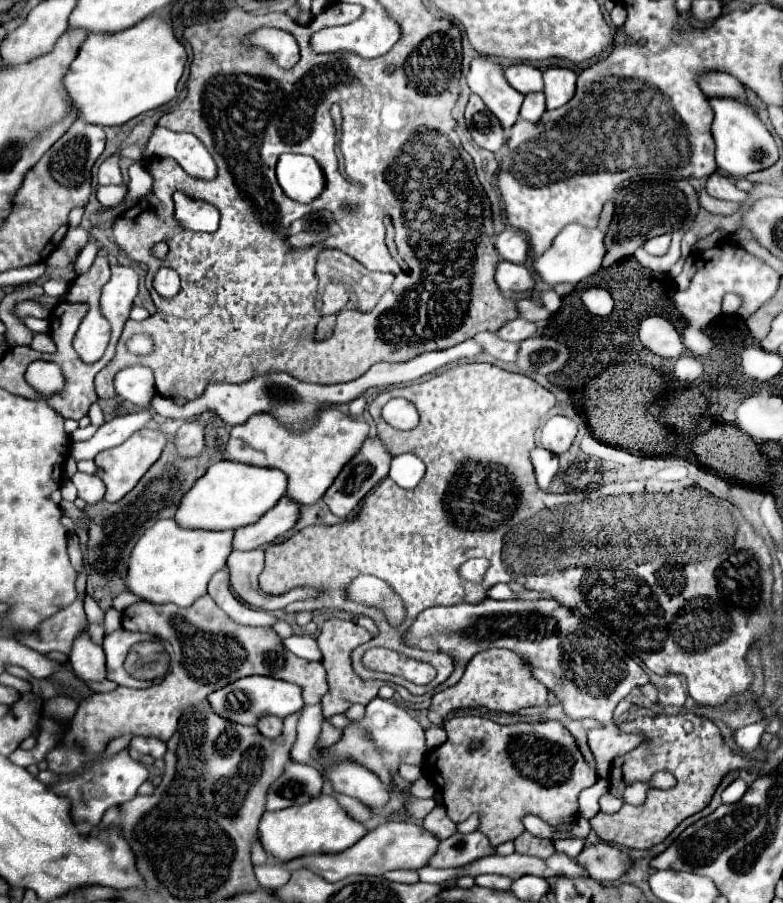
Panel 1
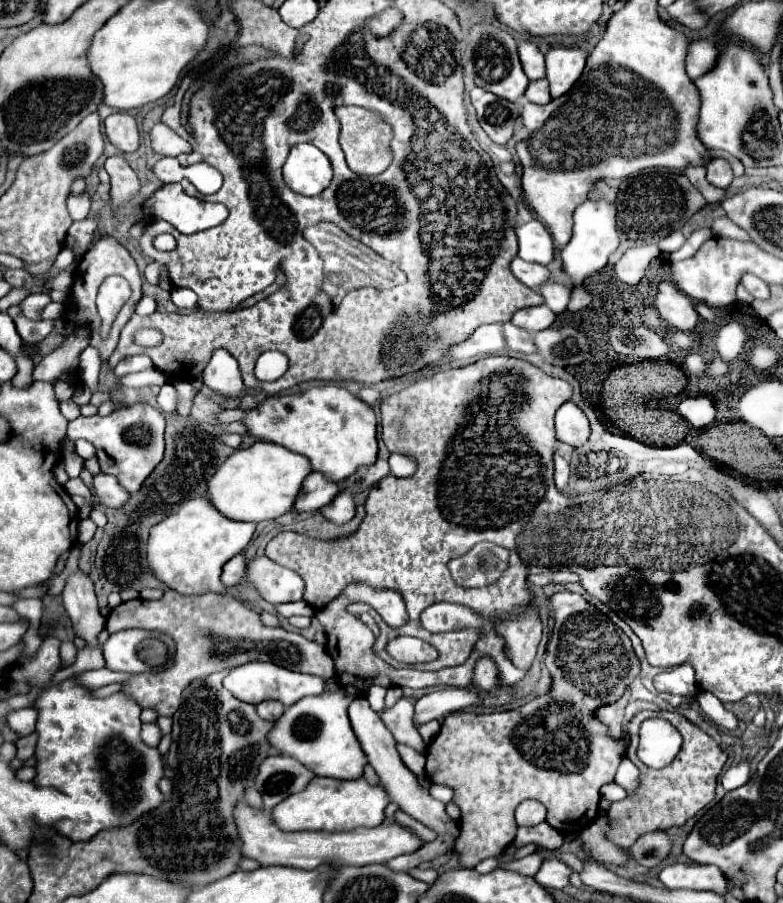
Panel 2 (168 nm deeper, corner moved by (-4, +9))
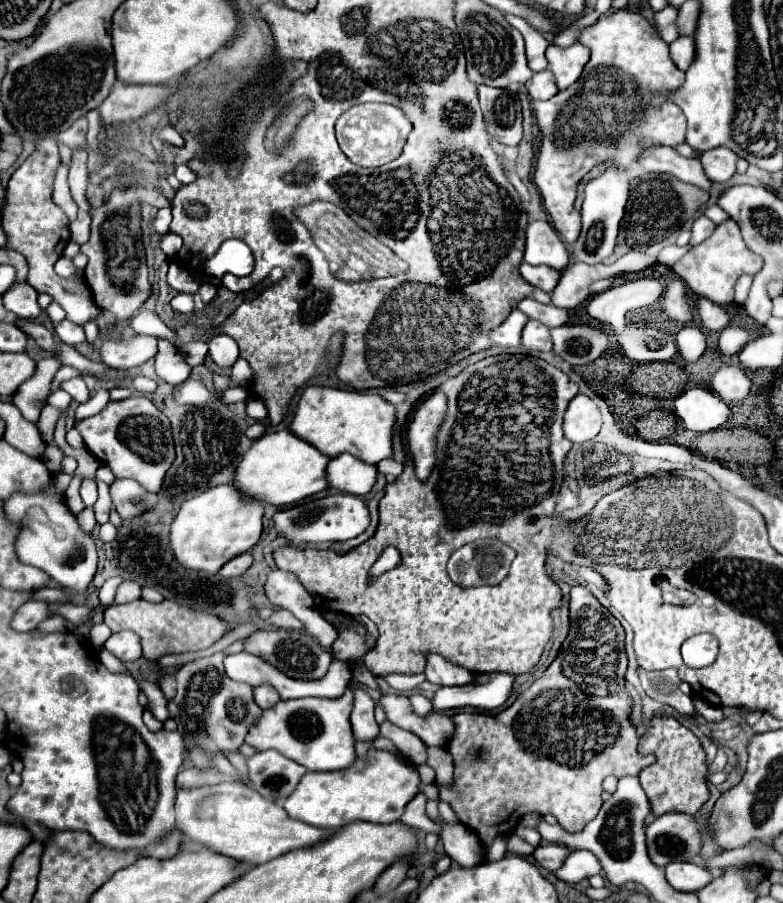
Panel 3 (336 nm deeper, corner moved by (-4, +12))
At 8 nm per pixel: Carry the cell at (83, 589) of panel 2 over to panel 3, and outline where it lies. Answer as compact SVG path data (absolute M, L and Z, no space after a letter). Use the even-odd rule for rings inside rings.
M57 473L51 481L51 487L45 493L23 495L15 493L5 503L5 513L11 521L15 521L21 529L17 537L17 557L33 567L39 567L51 575L61 587L73 591L75 595L83 595L93 581L97 569L97 551L91 535L85 535L75 515L69 511L65 503L65 489L71 483L71 475Z

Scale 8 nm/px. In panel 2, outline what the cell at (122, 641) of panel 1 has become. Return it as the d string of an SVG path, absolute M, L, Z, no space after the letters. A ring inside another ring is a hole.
M121 630L109 636L103 644L103 656L109 670L117 672L149 672L151 666L141 662L137 648L147 638L158 638L166 644L168 656L174 656L176 646L174 641L166 634L147 630Z

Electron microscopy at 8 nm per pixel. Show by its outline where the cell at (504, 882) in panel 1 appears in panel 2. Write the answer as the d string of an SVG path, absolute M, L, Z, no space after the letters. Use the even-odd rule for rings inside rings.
M531 854L531 856L525 856L525 858L519 858L519 860L513 860L513 862L503 862L499 868L505 868L505 870L515 870L519 874L525 874L525 876L535 876L539 866L545 862L545 858L541 854Z

